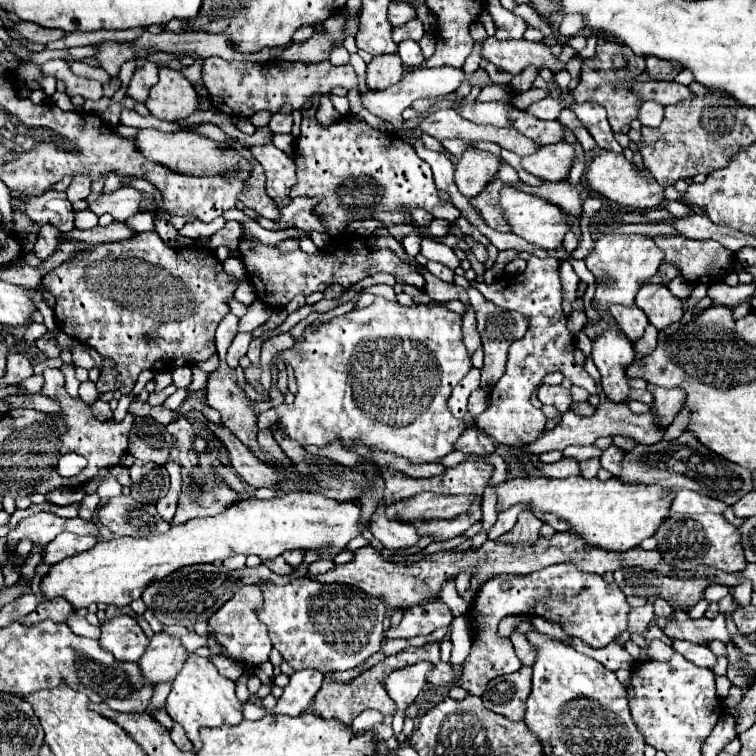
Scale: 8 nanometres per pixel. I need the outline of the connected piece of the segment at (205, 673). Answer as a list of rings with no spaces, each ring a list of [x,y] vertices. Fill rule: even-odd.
[[[193,652],[187,656],[185,666],[179,672],[179,676],[173,680],[173,688],[167,696],[165,710],[175,722],[179,722],[185,728],[187,738],[193,742],[195,748],[199,748],[199,730],[201,728],[239,724],[243,720],[243,716],[241,716],[243,704],[235,696],[235,682],[229,678],[223,678],[207,658],[201,658]]]

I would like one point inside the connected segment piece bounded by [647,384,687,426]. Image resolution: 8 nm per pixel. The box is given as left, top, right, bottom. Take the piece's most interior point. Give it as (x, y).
(668, 401)

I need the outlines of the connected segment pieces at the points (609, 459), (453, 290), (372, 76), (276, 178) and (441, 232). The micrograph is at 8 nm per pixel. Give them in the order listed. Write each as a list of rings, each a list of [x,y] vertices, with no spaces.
[[[609,446],[609,448],[601,454],[601,468],[609,470],[611,474],[619,474],[621,456],[623,456],[623,450],[621,450],[621,448],[617,448],[617,446]]]
[[[425,266],[417,268],[419,274],[425,278],[425,292],[431,296],[431,299],[437,302],[448,302],[452,300],[461,300],[463,304],[467,304],[467,292],[461,286],[453,286],[447,284],[443,280],[439,280],[437,276],[433,276]]]
[[[381,54],[367,64],[367,88],[385,90],[403,76],[403,64],[399,54]]]
[[[273,144],[254,145],[249,148],[255,160],[265,170],[267,176],[267,194],[275,198],[281,206],[287,206],[291,200],[287,198],[291,186],[295,186],[295,162],[285,152],[275,148]]]
[[[433,220],[431,222],[431,226],[427,228],[427,234],[423,234],[423,236],[433,236],[433,238],[445,238],[445,234],[449,234],[449,222],[447,220]]]

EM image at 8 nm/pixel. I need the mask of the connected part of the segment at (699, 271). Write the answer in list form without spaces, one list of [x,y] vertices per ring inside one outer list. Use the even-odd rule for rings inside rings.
[[[653,236],[653,242],[665,252],[665,264],[675,264],[681,276],[695,284],[701,278],[721,280],[735,268],[735,252],[719,242],[695,242],[681,236]]]

